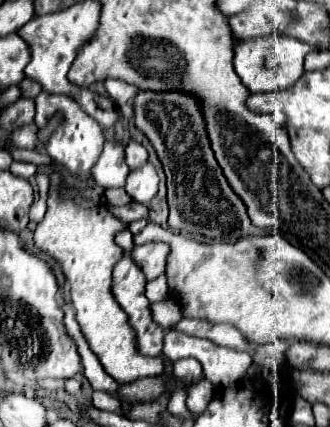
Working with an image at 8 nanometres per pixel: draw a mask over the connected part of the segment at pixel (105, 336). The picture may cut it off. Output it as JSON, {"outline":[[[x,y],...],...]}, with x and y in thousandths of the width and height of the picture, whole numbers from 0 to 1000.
{"outline":[[[158,405],[158,438],[145,461],[145,494],[109,532],[103,569],[115,583],[170,607],[194,649],[212,658],[212,700],[230,719],[230,752],[267,794],[273,817],[297,831],[315,869],[364,897],[394,897],[430,883],[467,883],[497,874],[497,845],[473,836],[430,836],[412,822],[412,785],[382,756],[382,733],[364,724],[333,686],[339,630],[370,607],[376,583],[345,569],[345,550],[382,527],[352,508],[333,513],[327,494],[303,480],[279,480],[242,461],[188,466],[176,457],[182,410]]]}

